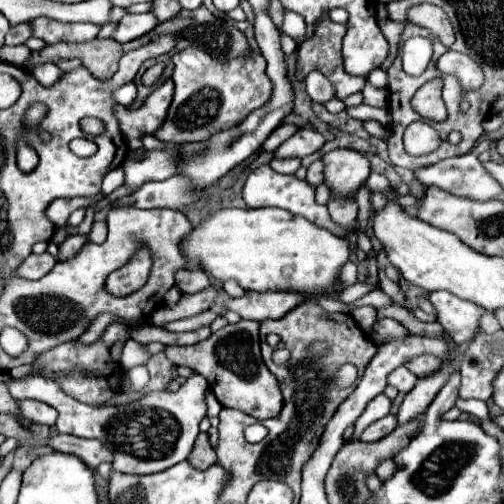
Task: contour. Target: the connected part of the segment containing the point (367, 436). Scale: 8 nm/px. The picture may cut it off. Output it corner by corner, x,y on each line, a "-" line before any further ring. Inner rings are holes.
388,414
388,416
384,416
384,418
376,420
374,424
370,424
370,426
358,436
358,440
376,442
376,440
388,436
396,426
398,426
398,424
396,424
396,416
394,416
394,414

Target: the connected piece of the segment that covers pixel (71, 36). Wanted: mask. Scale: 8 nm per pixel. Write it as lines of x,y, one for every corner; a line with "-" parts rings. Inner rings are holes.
36,18
30,24
34,30
34,36
42,38
46,44
94,40
100,32
100,26
96,24
64,24
64,22
56,22
48,18

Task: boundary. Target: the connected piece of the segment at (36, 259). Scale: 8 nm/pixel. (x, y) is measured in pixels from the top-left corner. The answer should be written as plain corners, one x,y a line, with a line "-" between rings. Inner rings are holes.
48,252
40,254
40,256
30,254
30,256
24,260
24,264
18,268
16,274
22,276
22,278
28,278
28,280
38,280
38,278
42,278
44,274
48,274
48,272
54,268
54,264
56,264
56,260
54,260
54,256
50,256

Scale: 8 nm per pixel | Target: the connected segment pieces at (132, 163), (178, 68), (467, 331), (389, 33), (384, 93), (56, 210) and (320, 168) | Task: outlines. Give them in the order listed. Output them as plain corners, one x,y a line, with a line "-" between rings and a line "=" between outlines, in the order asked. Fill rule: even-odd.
148,150
142,154
142,158
128,158
122,164
126,172
126,186
130,190
140,188
140,184
150,180
166,180
180,170
176,168
176,152
160,152
160,150
=
186,48
176,52
172,62
174,98
164,124
154,132
154,136
164,142
184,144
208,140
208,136
240,124
252,110
268,102
272,94
272,82
266,76
266,60
258,54
252,54
246,60
218,62
198,48
=
444,290
432,292
430,302
438,312
438,322
446,328
454,344
470,342
476,334
480,334
480,318
486,312
478,304
460,300
458,296
=
384,20
384,24
380,26
382,34
386,36
386,40
390,44
390,54
388,54
388,60
384,60
384,66
390,66
394,62
394,58
396,58
396,44
400,42
402,28
404,28
402,22
392,22
392,20
=
366,84
362,94
364,94
364,104
384,106
384,108
388,106
388,90
386,88
374,88
374,86
=
98,194
98,196
94,196
94,198
56,198
56,200
52,200
52,204
48,204
46,216
48,216
48,220
50,220
56,228
62,228
62,226
66,226
68,216
70,216
76,208
86,208
86,206
90,206
92,202
98,202
98,200
102,200
102,198
104,198
102,194
=
316,160
314,164
310,164
306,180
308,180
312,186
318,186
320,180
324,180
324,164
322,164
322,160

